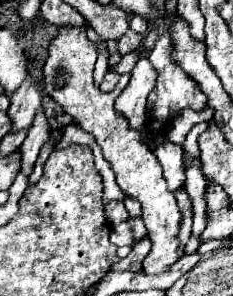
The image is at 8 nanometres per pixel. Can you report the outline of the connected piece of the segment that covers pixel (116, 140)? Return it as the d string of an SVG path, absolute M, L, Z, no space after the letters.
M89 23L81 27L75 25L59 27L57 35L49 45L49 57L43 67L43 89L63 107L65 113L73 117L73 121L83 131L91 133L97 139L99 147L103 149L105 161L115 171L117 185L123 189L125 195L137 199L143 205L143 223L147 227L147 235L153 241L153 249L143 261L143 271L147 275L163 273L169 271L169 267L177 263L185 253L185 245L179 241L179 227L183 215L179 211L175 195L167 189L167 183L163 179L163 169L157 157L147 145L139 141L139 131L133 131L125 115L115 109L115 99L127 86L130 74L121 75L111 93L103 93L95 87L93 65L97 59L97 45L87 39L87 27Z

